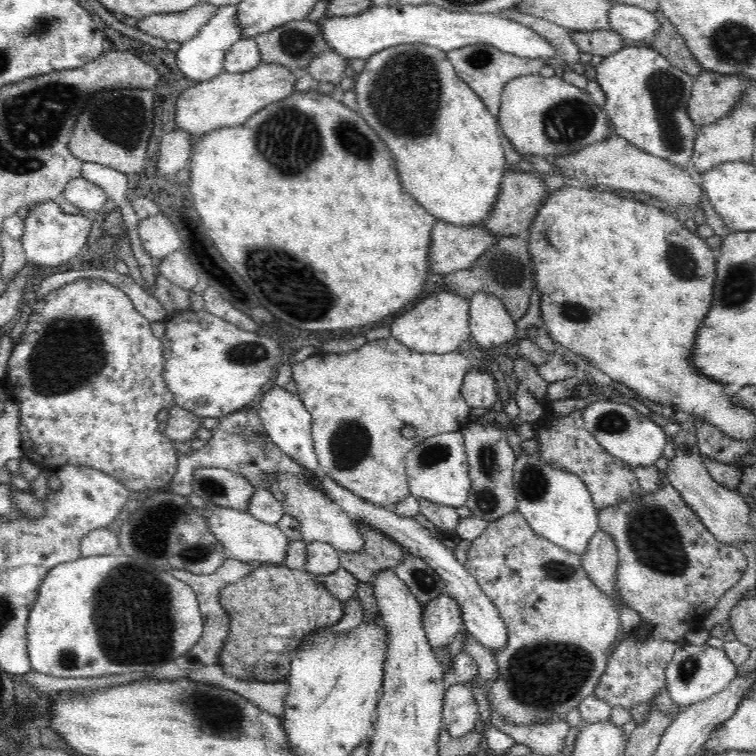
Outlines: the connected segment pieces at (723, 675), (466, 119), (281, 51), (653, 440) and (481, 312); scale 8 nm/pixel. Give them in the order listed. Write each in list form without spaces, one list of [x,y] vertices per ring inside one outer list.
[[[684,644],[675,650],[671,663],[667,666],[667,690],[673,702],[685,709],[722,692],[737,675],[738,667],[732,663],[723,647]]]
[[[420,43],[391,46],[390,48],[385,48],[380,52],[374,53],[365,62],[363,70],[359,75],[354,88],[359,104],[358,112],[370,124],[370,128],[374,128],[378,132],[378,136],[388,145],[390,152],[393,152],[404,190],[409,195],[412,195],[412,198],[416,199],[416,202],[420,203],[438,221],[462,226],[483,224],[491,215],[491,210],[500,190],[500,183],[502,182],[504,173],[507,171],[504,149],[502,149],[500,134],[498,134],[499,122],[497,121],[497,117],[490,114],[486,103],[480,99],[476,92],[468,87],[468,84],[465,84],[464,80],[461,80],[457,76],[456,69],[454,69],[452,61],[448,58],[447,52]]]
[[[307,18],[283,24],[278,28],[273,28],[270,32],[256,35],[253,39],[260,49],[261,62],[278,63],[299,76],[306,71],[310,61],[313,61],[318,55],[326,51],[334,51],[331,44],[323,39],[319,24],[312,23]]]
[[[600,400],[592,402],[584,408],[582,417],[584,417],[584,428],[587,428],[588,432],[591,432],[596,437],[598,444],[604,450],[632,467],[654,465],[654,462],[663,455],[662,448],[670,438],[670,430],[665,427],[661,420],[644,416],[632,406],[620,402]]]
[[[478,292],[469,300],[469,306],[471,336],[480,348],[489,352],[491,347],[498,347],[515,338],[516,321],[511,318],[505,305],[496,296]]]

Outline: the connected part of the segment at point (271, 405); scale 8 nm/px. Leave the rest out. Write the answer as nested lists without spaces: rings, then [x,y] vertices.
[[[275,384],[265,392],[260,400],[257,413],[269,438],[284,454],[292,457],[296,463],[314,470],[319,467],[319,460],[315,455],[312,438],[312,418],[310,412],[304,406],[299,394],[288,392],[284,387]]]

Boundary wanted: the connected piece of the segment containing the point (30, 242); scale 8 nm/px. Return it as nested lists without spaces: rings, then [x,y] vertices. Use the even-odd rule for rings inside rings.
[[[58,200],[42,201],[28,206],[29,214],[24,219],[23,235],[21,238],[28,261],[36,265],[60,266],[74,256],[80,256],[92,221],[80,214],[67,214],[58,205]]]

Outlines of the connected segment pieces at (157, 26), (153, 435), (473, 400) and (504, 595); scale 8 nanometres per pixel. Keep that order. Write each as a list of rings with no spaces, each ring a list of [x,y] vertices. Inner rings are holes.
[[[200,2],[188,10],[168,14],[150,15],[141,18],[136,27],[150,36],[163,38],[166,42],[186,42],[199,28],[208,22],[217,6]]]
[[[80,278],[50,292],[40,301],[32,303],[32,316],[28,320],[28,325],[21,336],[22,338],[20,338],[20,342],[12,348],[1,386],[7,392],[7,396],[15,398],[19,404],[19,429],[24,458],[30,459],[41,469],[48,470],[56,470],[67,464],[92,467],[114,476],[128,490],[134,492],[145,490],[161,492],[166,488],[166,484],[170,484],[170,480],[176,474],[179,465],[179,456],[172,445],[173,440],[170,440],[164,432],[158,431],[159,422],[157,422],[156,416],[162,408],[168,409],[174,406],[175,402],[163,379],[164,351],[162,351],[162,341],[154,336],[150,324],[150,321],[136,311],[130,298],[120,288],[102,280],[102,278]]]
[[[470,370],[463,378],[462,396],[471,408],[492,408],[498,399],[496,380],[486,371]]]
[[[516,509],[510,514],[506,514],[500,519],[488,521],[485,531],[475,538],[470,545],[467,556],[468,560],[464,564],[465,569],[477,580],[477,583],[482,587],[485,595],[496,605],[500,611],[500,616],[508,629],[508,644],[504,646],[504,650],[496,652],[494,659],[500,667],[500,676],[490,683],[490,708],[496,711],[498,715],[502,715],[508,723],[516,723],[516,725],[531,725],[532,723],[545,723],[551,721],[554,717],[565,719],[570,708],[578,708],[584,697],[594,695],[600,677],[604,674],[610,651],[614,648],[618,639],[623,635],[620,628],[620,604],[630,606],[628,601],[624,600],[624,595],[616,599],[612,595],[606,595],[602,589],[596,587],[596,583],[588,577],[588,573],[581,565],[581,556],[565,551],[564,548],[556,546],[542,535],[536,534],[524,518],[523,514]]]

